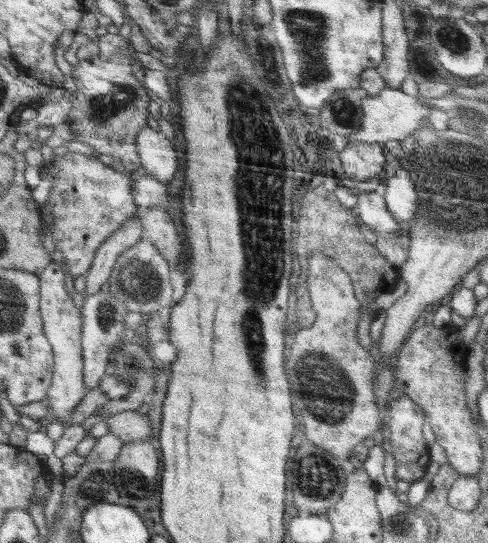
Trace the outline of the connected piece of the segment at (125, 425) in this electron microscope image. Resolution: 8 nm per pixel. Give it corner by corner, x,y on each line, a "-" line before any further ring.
131,410
107,417
104,421
109,424
108,432
125,443
151,439
151,420
148,414
139,414
136,410

